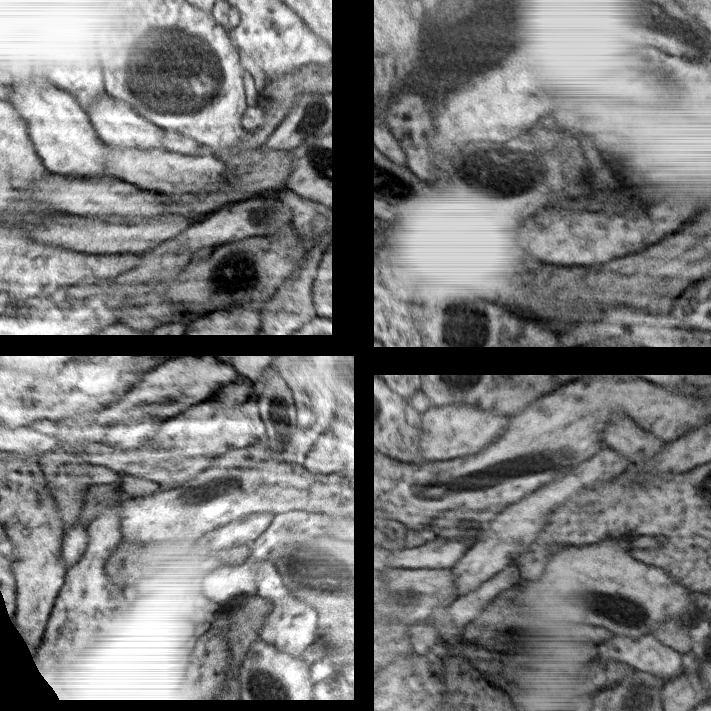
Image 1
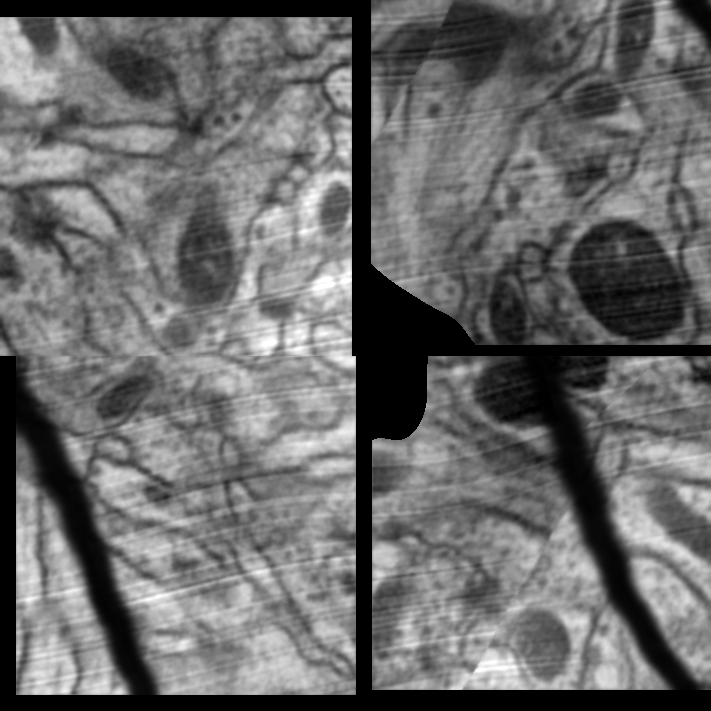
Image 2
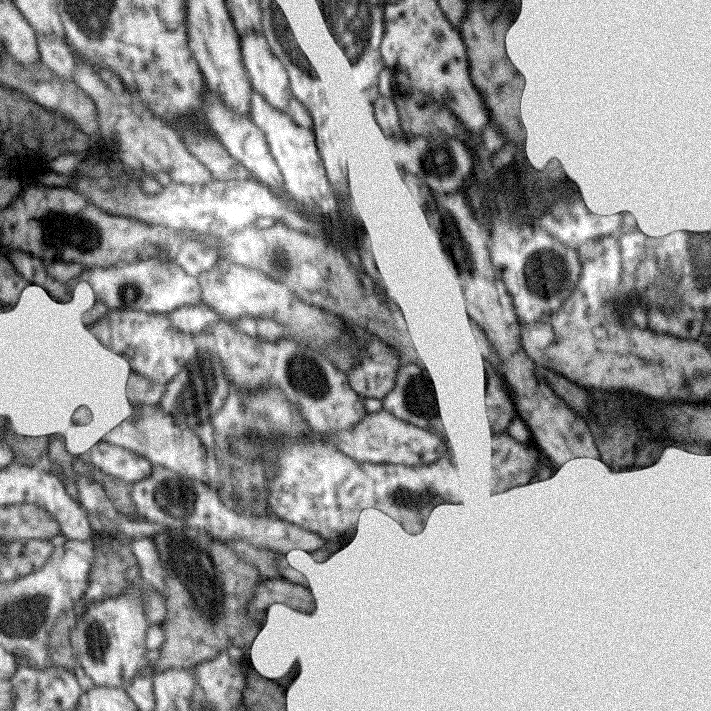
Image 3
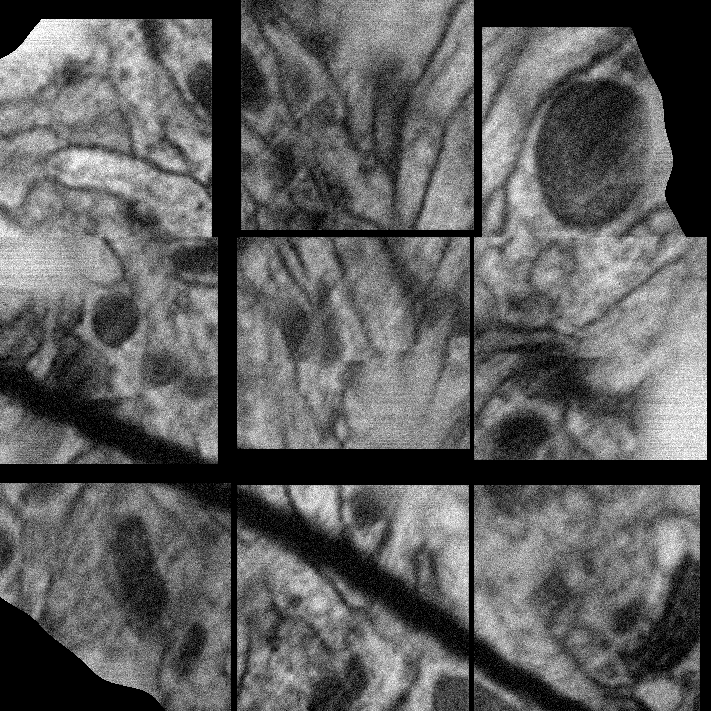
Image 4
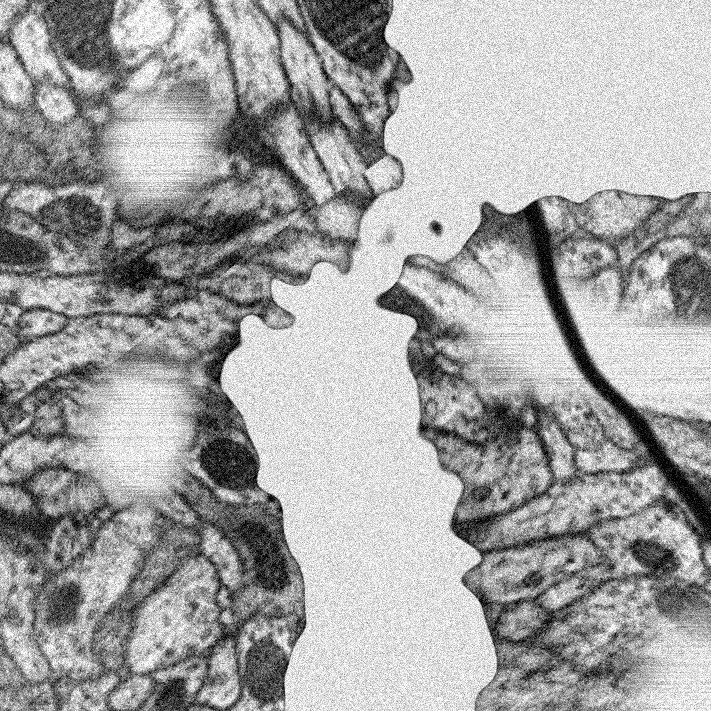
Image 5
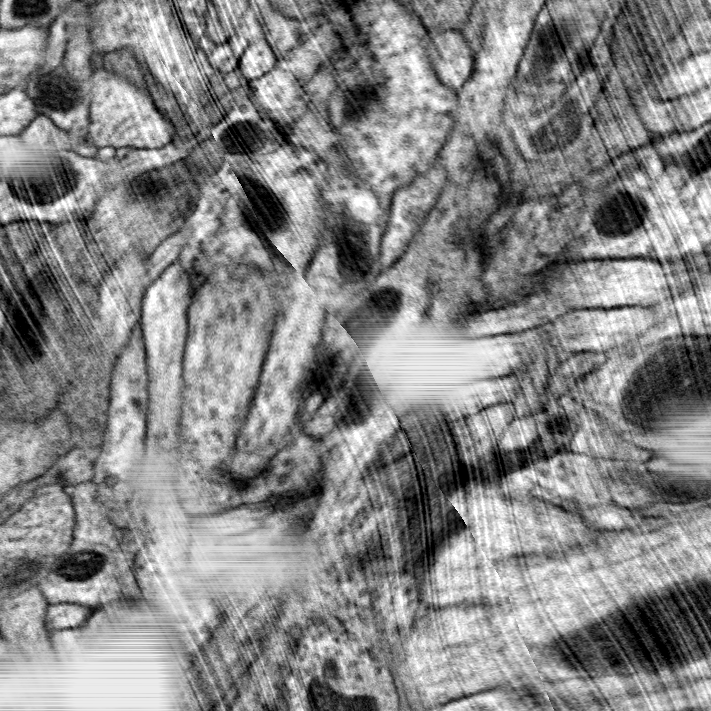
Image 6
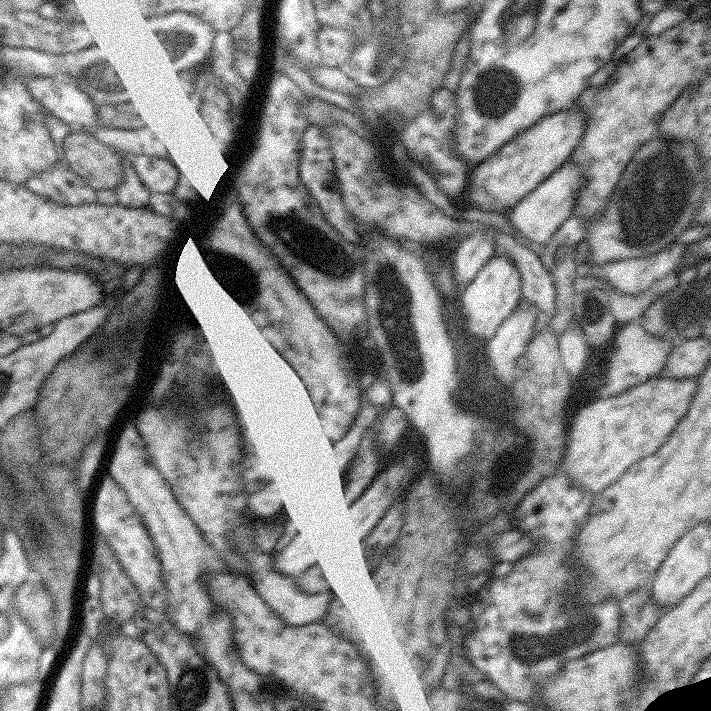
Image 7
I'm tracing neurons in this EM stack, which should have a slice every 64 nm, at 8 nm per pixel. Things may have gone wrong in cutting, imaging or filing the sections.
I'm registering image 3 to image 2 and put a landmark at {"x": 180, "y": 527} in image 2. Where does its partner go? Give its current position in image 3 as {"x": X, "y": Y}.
{"x": 103, "y": 276}

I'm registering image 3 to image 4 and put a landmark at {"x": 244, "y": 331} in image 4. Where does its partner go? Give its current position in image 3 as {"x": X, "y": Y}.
{"x": 271, "y": 428}

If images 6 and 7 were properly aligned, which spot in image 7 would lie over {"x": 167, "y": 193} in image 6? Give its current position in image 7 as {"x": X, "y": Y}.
{"x": 125, "y": 349}

